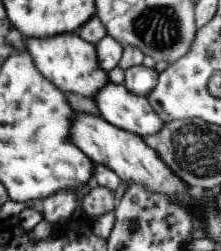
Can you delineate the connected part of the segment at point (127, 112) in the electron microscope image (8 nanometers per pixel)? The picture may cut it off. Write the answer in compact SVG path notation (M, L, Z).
M109 81L94 100L104 120L137 136L153 136L164 128L165 122L154 112L147 97L132 94L123 83Z

